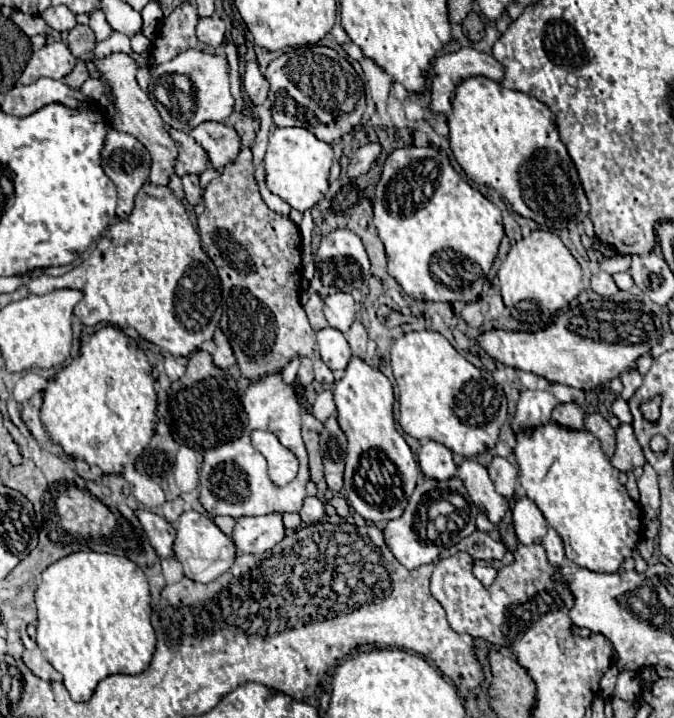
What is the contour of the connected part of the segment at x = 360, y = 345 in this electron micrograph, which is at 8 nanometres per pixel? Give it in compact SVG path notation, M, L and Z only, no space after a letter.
M355 321L353 327L349 329L347 343L349 343L351 353L355 357L359 357L359 359L365 359L367 357L367 331L365 331L365 327L359 321Z

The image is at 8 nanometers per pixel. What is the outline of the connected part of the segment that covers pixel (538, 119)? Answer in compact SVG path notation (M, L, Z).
M467 77L453 91L447 123L451 151L467 177L475 183L499 189L519 215L529 217L549 229L563 229L569 225L569 221L579 223L587 217L589 203L581 189L575 165L559 139L555 115L539 99L521 91L505 89L501 83L487 77Z

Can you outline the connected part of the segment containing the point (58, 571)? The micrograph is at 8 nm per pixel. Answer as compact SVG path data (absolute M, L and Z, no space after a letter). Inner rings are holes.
M77 551L51 563L43 575L37 591L37 645L47 661L63 675L63 685L73 701L89 701L101 679L113 673L137 675L147 669L155 653L155 631L151 627L151 597L143 571L127 557L111 553Z

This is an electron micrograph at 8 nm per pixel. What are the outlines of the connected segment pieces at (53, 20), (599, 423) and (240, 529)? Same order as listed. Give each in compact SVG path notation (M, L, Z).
M63 5L49 7L41 17L43 17L43 21L45 21L51 29L61 31L61 33L71 31L71 27L75 27L75 25L77 25L73 11L71 11L69 7L63 7Z
M591 413L591 415L585 419L585 429L591 431L591 433L601 441L603 453L605 453L607 457L611 457L613 451L615 451L615 429L613 429L599 413Z
M281 515L239 517L231 533L237 553L265 553L285 537Z

